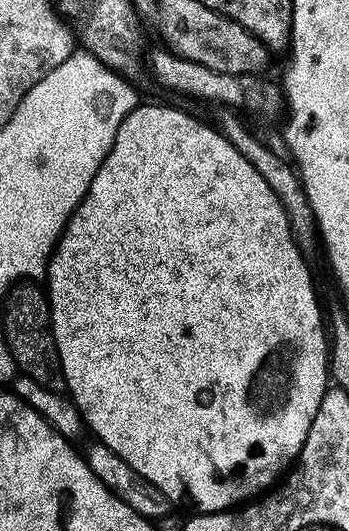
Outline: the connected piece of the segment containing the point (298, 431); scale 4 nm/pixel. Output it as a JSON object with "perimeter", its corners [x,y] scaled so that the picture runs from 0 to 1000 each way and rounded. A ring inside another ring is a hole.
{"perimeter":[[[415,194],[387,202],[361,218],[355,232],[344,232],[327,273],[275,322],[255,363],[235,373],[232,386],[215,394],[189,420],[189,429],[178,435],[178,444],[166,448],[166,458],[152,476],[143,478],[138,557],[143,561],[143,614],[155,625],[155,652],[166,663],[175,716],[183,725],[189,718],[192,729],[201,731],[195,748],[232,778],[244,806],[261,808],[269,814],[261,817],[278,829],[298,832],[321,849],[332,849],[332,857],[344,857],[344,864],[355,864],[355,872],[367,872],[378,887],[404,895],[415,911],[438,913],[444,921],[458,923],[467,936],[496,940],[496,936],[516,934],[524,921],[544,934],[547,947],[562,955],[559,960],[582,966],[633,966],[642,959],[668,959],[685,947],[713,945],[754,925],[771,923],[799,904],[811,885],[851,863],[854,851],[865,847],[883,812],[894,804],[894,789],[908,782],[923,746],[940,731],[940,627],[928,618],[928,589],[923,597],[923,582],[911,576],[911,552],[900,546],[897,525],[888,524],[888,507],[877,501],[862,473],[842,460],[848,460],[848,448],[831,435],[831,416],[819,411],[802,375],[779,360],[779,352],[768,352],[768,345],[742,330],[734,315],[722,315],[722,307],[711,307],[711,299],[699,299],[699,292],[676,284],[659,264],[636,256],[616,237],[610,243],[607,237],[564,228],[550,215],[530,213],[521,205],[496,205],[487,198],[415,198]]]}

